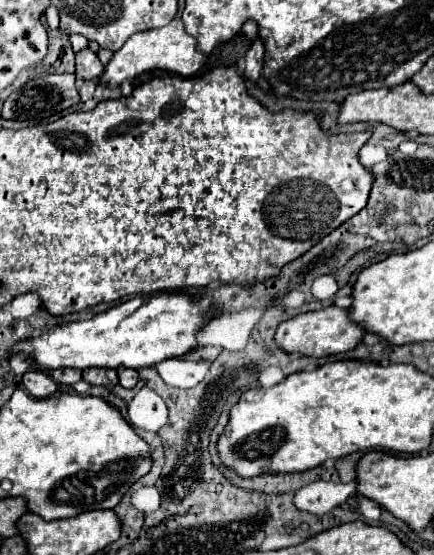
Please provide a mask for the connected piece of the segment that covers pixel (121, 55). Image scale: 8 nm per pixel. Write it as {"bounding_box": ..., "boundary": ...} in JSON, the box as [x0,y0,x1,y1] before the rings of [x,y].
{"bounding_box":[99,19,207,87],"boundary":[[[173,19],[165,27],[141,31],[141,33],[135,33],[133,37],[129,37],[129,41],[123,45],[123,49],[119,49],[113,55],[113,59],[109,61],[109,65],[103,71],[103,77],[99,77],[99,81],[109,87],[115,87],[115,85],[121,85],[125,79],[133,79],[133,77],[137,77],[145,71],[153,71],[153,69],[165,69],[171,73],[179,73],[183,77],[191,77],[201,71],[205,61],[207,61],[207,55],[203,51],[199,51],[197,41],[185,33],[183,21]]]}

